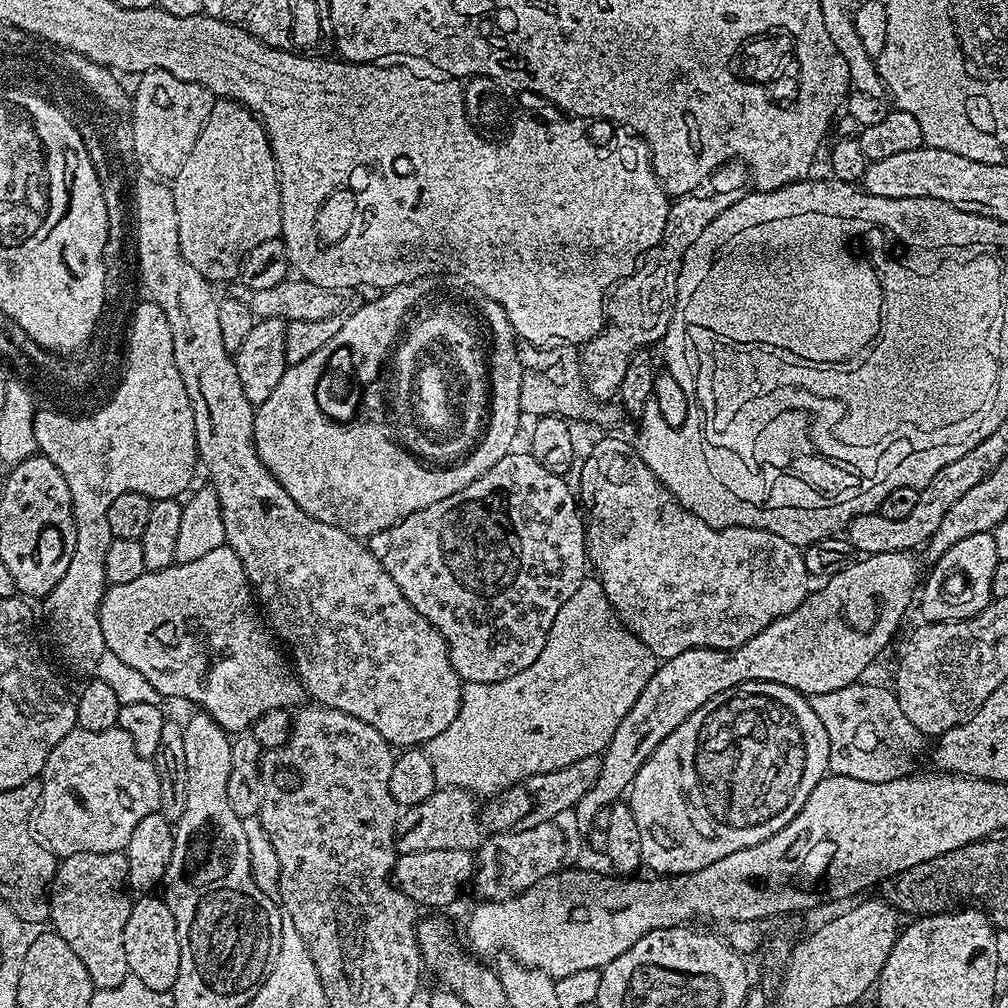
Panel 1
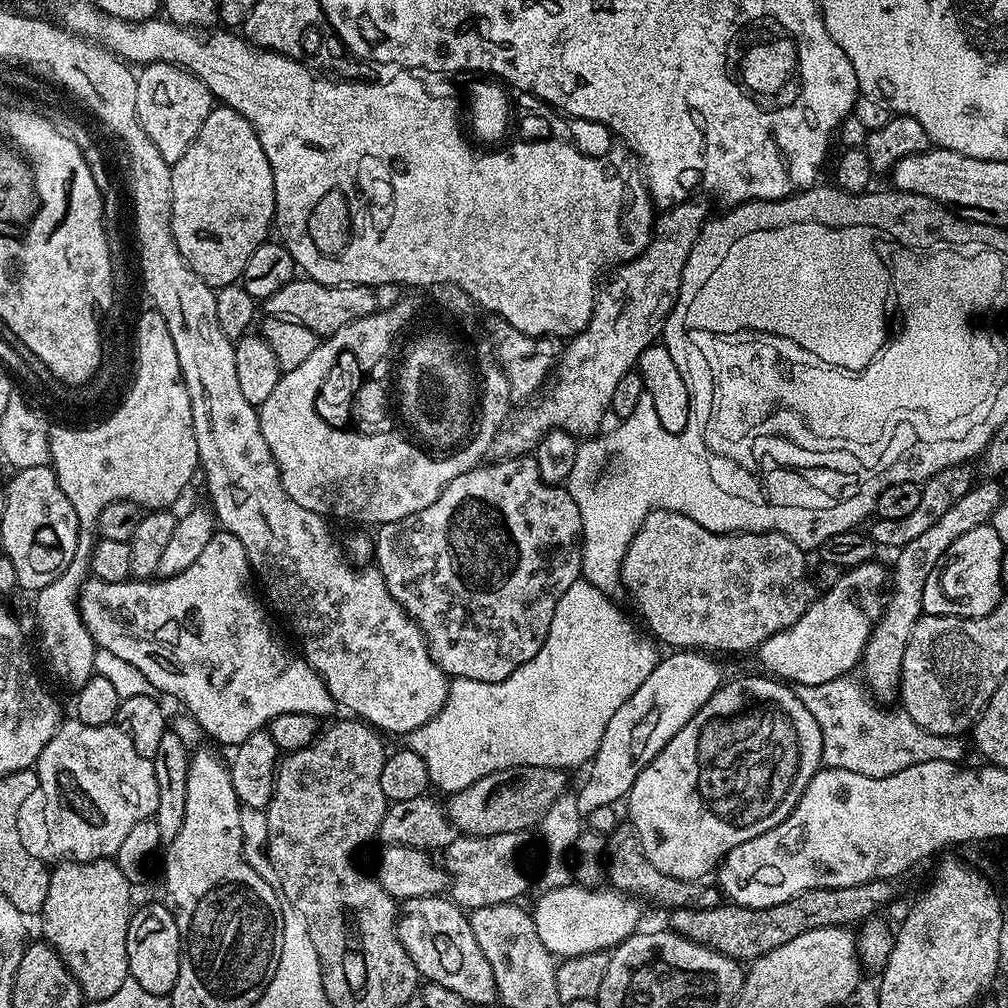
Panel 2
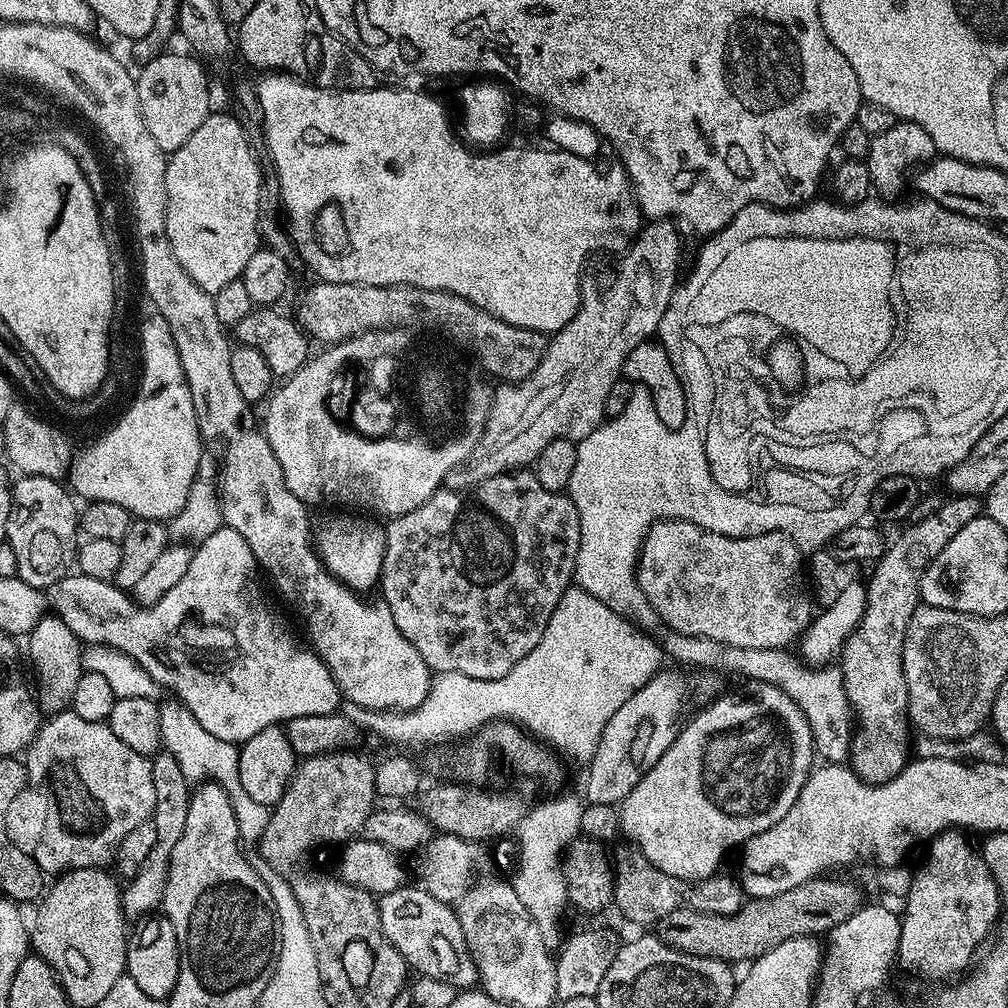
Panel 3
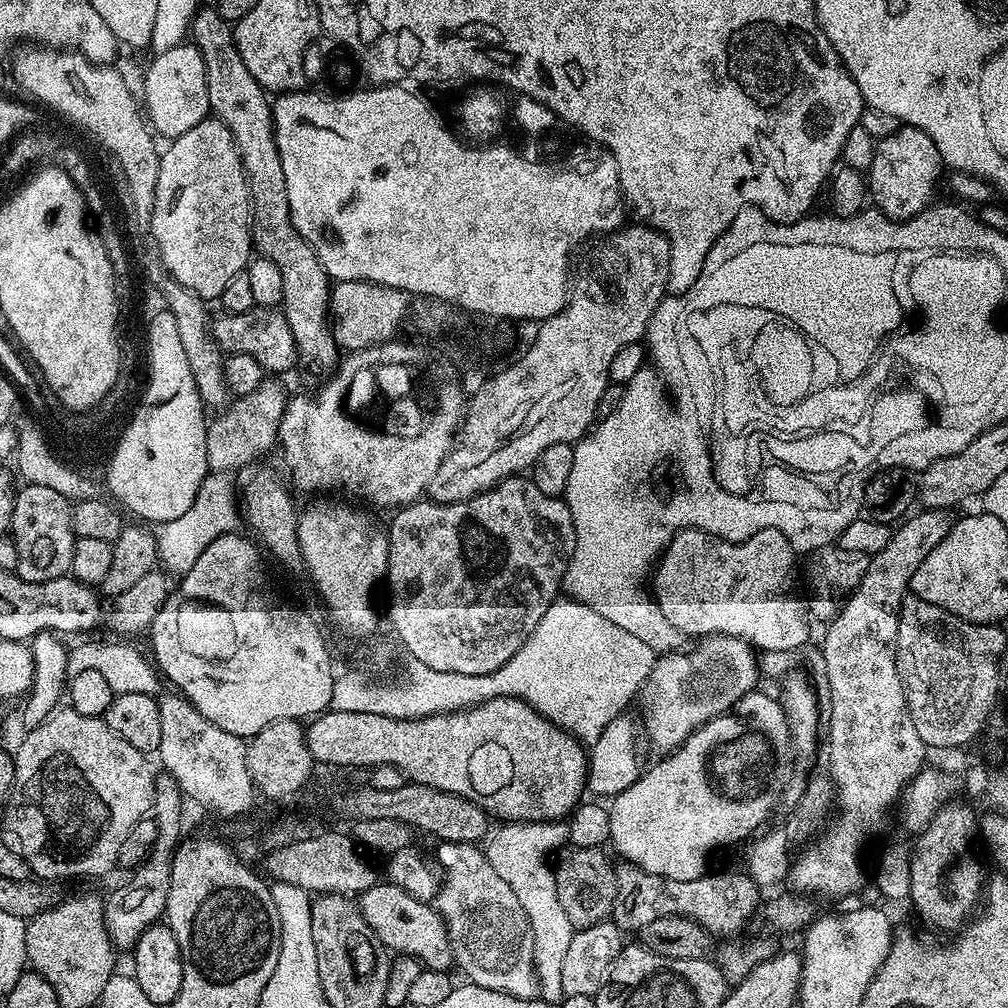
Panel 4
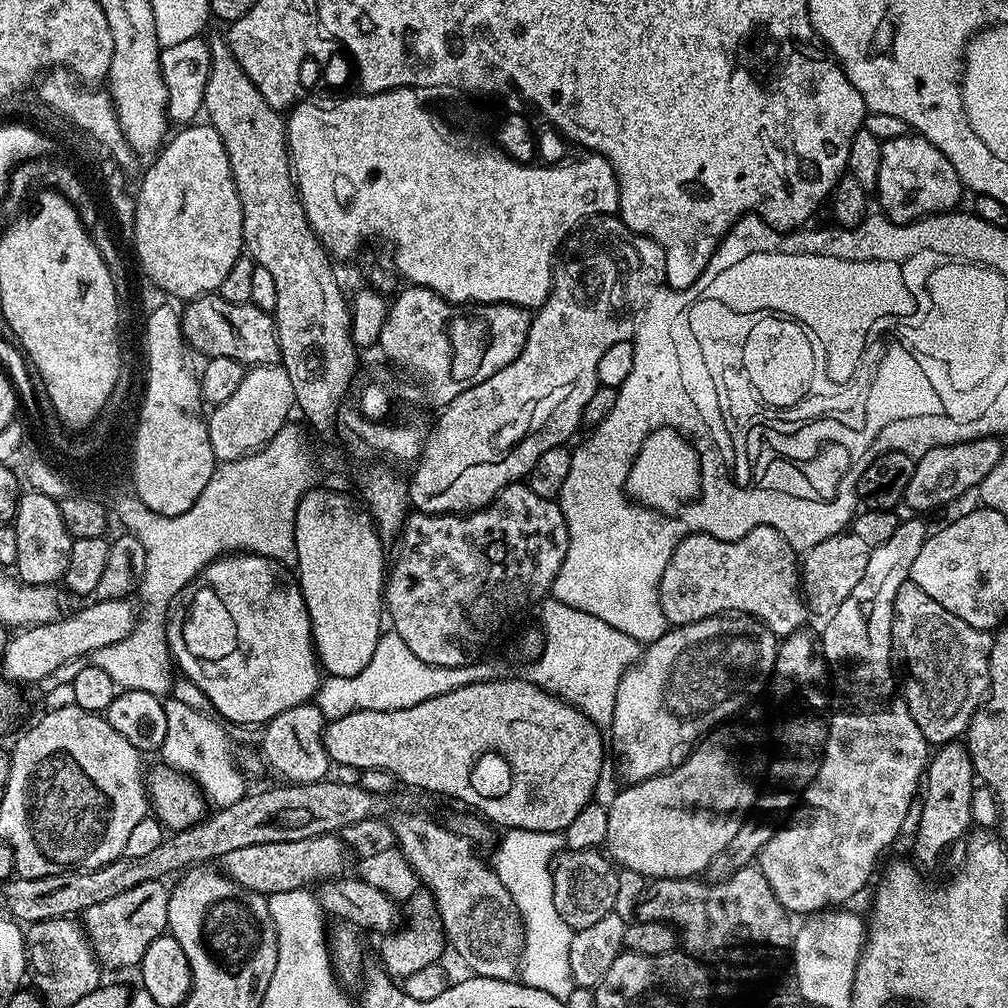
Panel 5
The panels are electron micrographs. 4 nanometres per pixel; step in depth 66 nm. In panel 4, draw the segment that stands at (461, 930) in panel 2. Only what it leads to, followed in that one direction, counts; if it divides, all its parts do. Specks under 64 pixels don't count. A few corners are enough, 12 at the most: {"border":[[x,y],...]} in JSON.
{"border":[[378,882],[359,893],[385,948],[425,969],[453,967],[452,940],[429,901]]}

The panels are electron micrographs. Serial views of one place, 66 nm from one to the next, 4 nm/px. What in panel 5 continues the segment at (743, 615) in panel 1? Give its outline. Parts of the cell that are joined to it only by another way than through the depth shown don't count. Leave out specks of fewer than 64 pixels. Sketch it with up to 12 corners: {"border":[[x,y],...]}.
{"border":[[768,524],[684,537],[660,579],[672,626],[810,616],[797,549]]}

